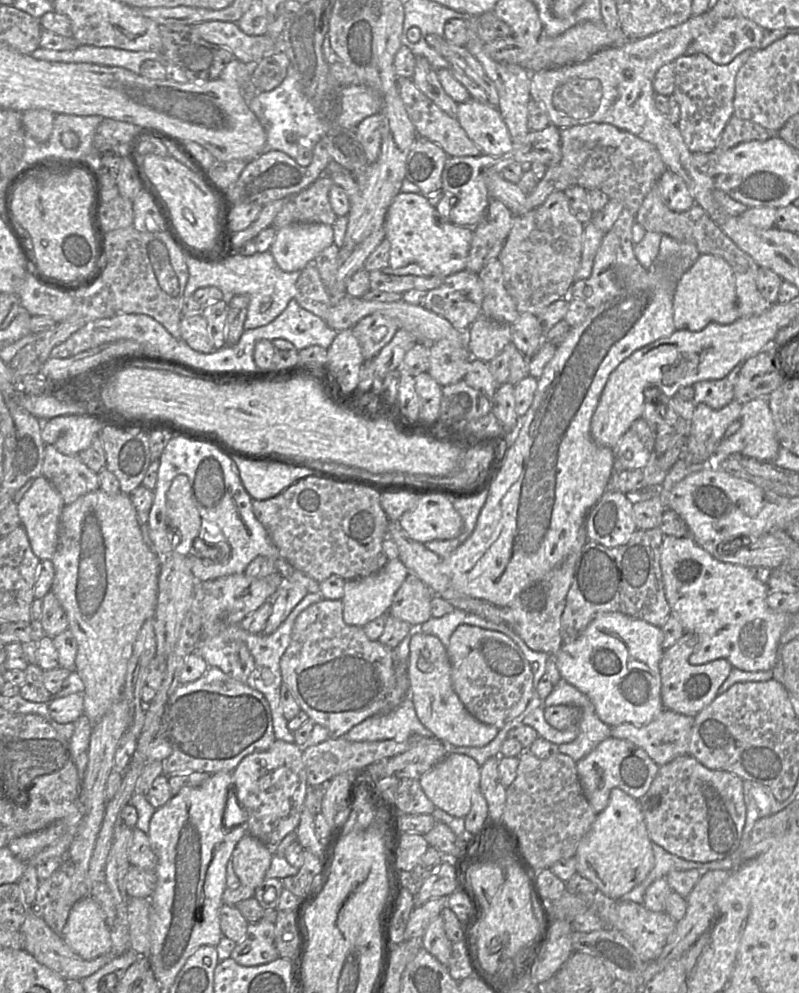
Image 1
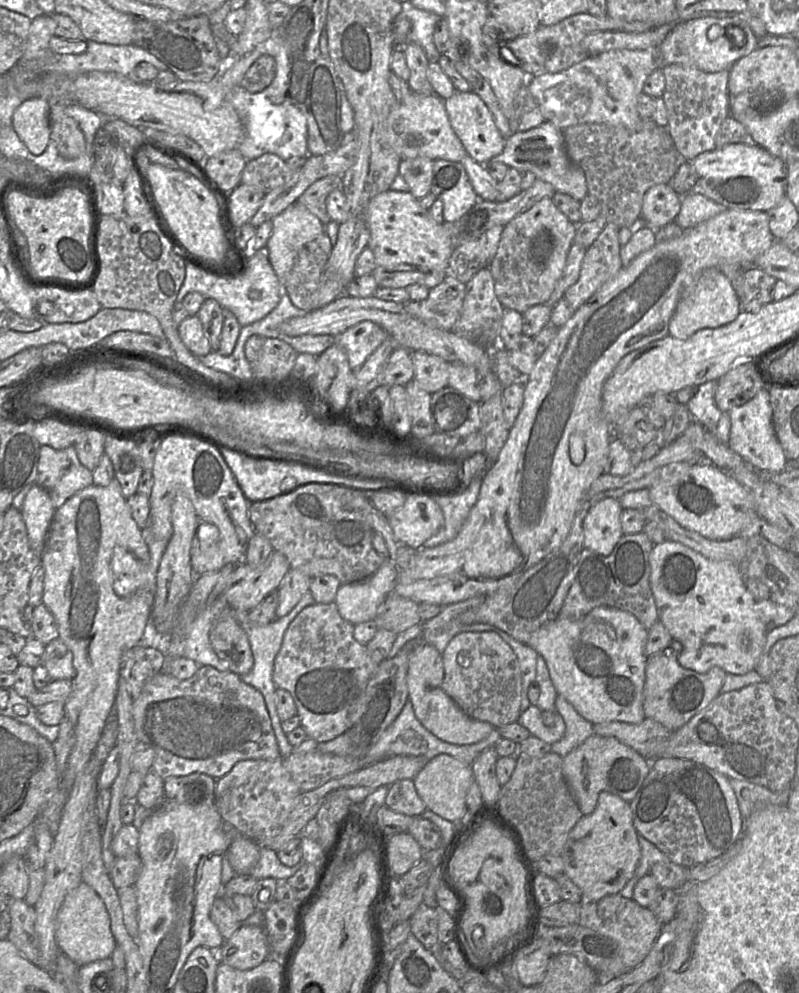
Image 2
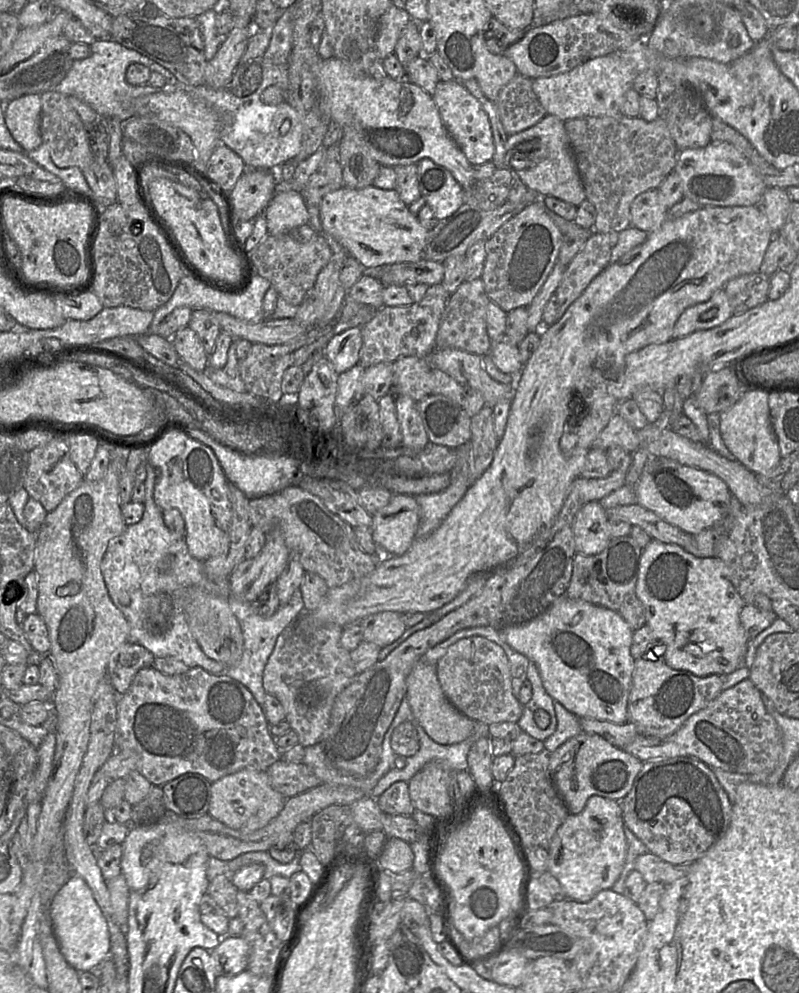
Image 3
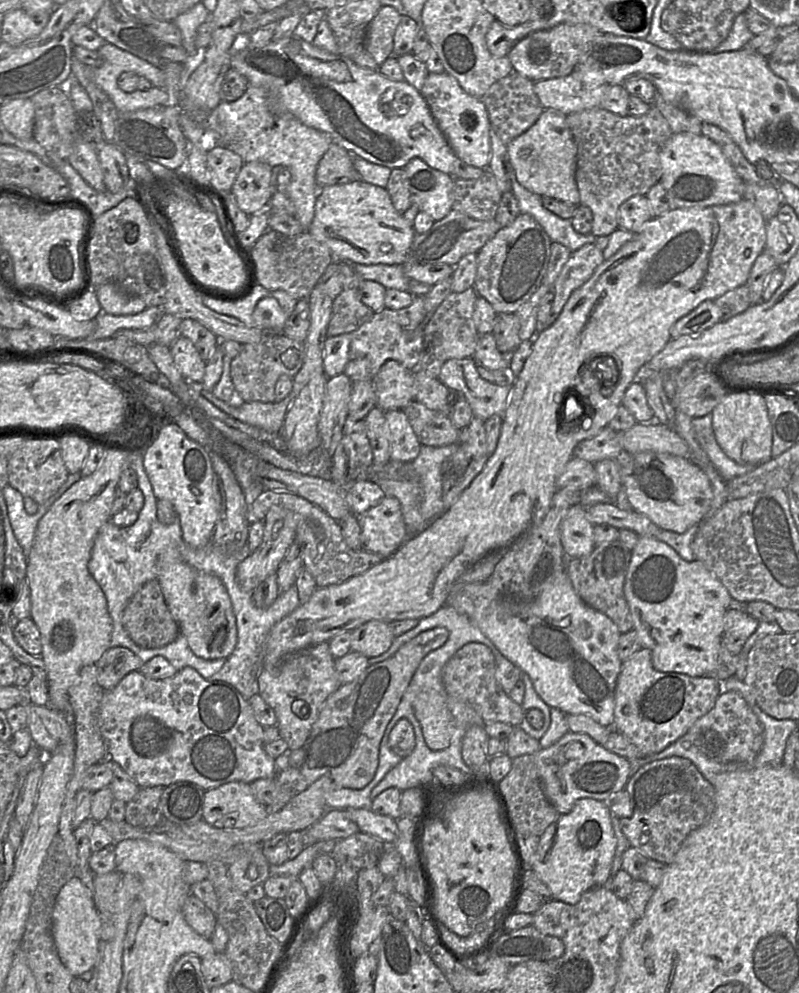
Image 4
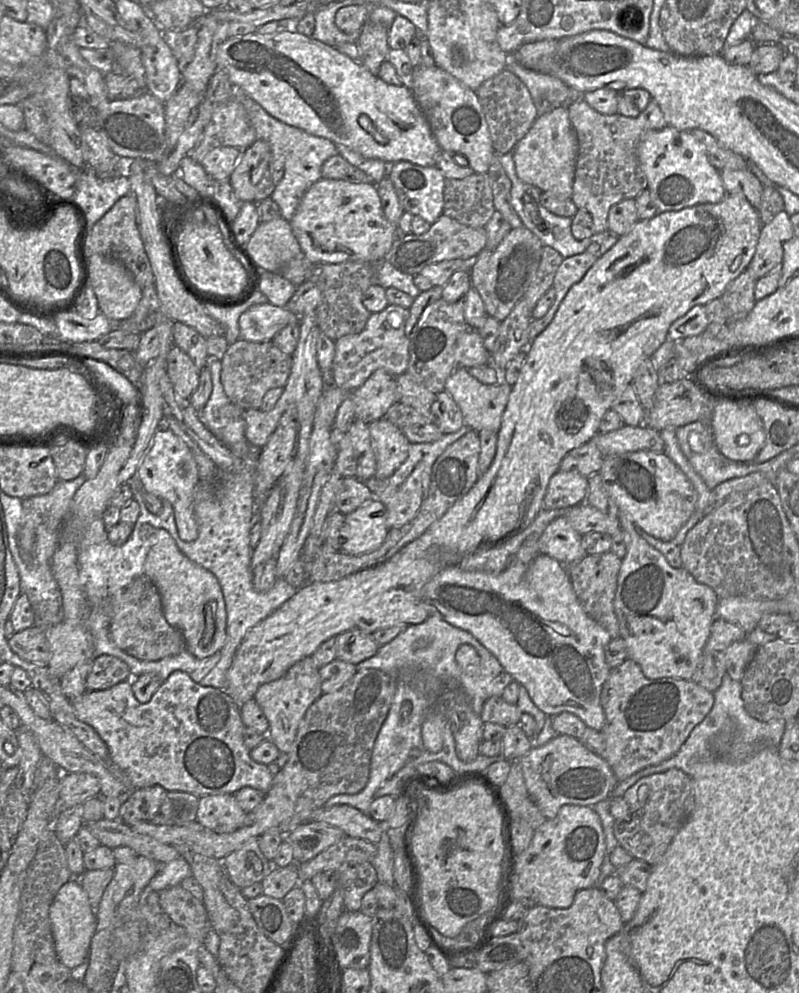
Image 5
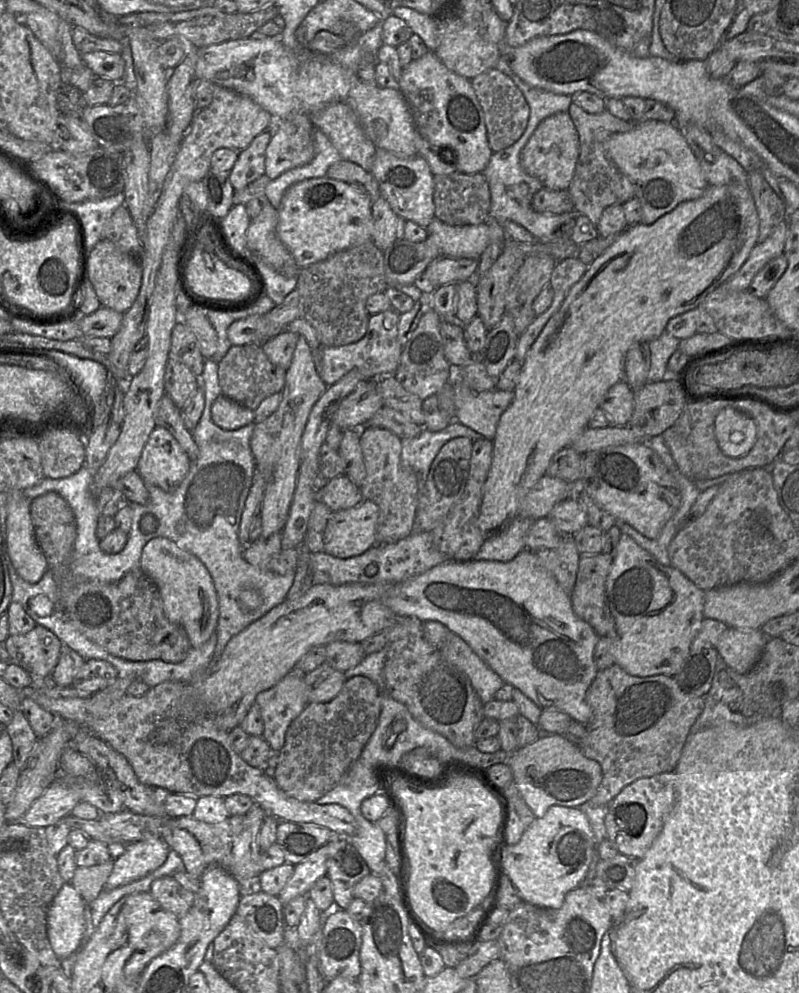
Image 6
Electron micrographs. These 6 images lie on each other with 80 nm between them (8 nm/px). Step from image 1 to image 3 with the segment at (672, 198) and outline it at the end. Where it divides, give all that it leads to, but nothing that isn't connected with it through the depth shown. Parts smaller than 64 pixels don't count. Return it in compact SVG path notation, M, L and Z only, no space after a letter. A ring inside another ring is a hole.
M651 189L636 196L630 206L631 226L651 232L668 218L669 210L660 202L658 189Z

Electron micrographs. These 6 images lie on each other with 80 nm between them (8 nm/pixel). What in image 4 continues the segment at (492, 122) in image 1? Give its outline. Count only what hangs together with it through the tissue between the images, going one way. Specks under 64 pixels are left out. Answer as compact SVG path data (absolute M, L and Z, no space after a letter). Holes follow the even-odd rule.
M430 72L420 94L455 155L467 166L487 169L490 162L490 123L482 101L465 92L446 72Z

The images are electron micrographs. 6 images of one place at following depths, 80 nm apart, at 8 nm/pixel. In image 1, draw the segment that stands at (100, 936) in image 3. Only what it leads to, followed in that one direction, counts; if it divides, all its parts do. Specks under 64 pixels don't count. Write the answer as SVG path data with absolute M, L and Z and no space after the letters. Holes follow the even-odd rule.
M86 896L73 905L62 938L86 960L96 959L111 950L110 928L104 911L94 898Z

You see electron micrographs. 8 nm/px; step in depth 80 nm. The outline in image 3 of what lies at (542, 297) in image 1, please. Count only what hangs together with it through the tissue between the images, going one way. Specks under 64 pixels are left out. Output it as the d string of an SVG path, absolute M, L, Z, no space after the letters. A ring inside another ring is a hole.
M542 199L530 203L485 243L486 259L480 278L489 299L506 312L527 307L558 263L564 237L551 213Z

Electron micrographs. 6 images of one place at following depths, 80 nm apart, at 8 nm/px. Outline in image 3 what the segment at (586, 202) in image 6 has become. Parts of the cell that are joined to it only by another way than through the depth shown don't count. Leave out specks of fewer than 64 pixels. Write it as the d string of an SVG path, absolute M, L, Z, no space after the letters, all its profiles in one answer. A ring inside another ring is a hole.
M584 117L569 119L565 122L571 148L588 199L596 209L596 220L592 233L620 232L631 227L630 206L636 196L657 189L674 170L678 148L669 131L667 123L660 117L648 122L641 117Z

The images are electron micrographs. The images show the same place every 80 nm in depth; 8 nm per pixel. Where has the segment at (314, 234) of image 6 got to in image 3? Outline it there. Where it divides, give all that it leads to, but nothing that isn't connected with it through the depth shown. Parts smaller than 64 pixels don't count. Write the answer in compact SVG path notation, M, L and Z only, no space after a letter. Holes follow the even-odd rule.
M341 187L322 198L319 216L321 234L334 238L364 267L381 268L399 263L416 263L423 259L429 231L420 224L417 215L409 211L394 189Z

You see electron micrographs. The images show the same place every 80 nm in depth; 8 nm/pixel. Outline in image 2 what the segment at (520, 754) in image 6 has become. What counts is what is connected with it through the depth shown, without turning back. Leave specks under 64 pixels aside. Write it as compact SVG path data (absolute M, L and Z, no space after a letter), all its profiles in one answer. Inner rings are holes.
M592 735L563 757L564 779L584 815L591 814L601 792L610 792L630 802L650 771L651 761L614 737Z

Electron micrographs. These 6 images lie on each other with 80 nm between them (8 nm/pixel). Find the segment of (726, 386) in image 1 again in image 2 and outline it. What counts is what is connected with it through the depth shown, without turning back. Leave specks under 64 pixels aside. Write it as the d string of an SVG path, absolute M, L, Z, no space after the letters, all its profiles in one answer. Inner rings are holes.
M708 381L699 385L695 395L686 404L693 419L713 434L723 413L715 403L717 386L717 381Z

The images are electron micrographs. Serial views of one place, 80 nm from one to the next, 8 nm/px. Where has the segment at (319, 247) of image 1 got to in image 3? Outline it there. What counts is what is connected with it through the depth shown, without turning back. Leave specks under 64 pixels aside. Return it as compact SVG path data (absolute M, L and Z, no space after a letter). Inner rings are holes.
M287 191L274 194L263 212L268 233L273 236L285 235L291 229L307 225L308 207L301 192Z

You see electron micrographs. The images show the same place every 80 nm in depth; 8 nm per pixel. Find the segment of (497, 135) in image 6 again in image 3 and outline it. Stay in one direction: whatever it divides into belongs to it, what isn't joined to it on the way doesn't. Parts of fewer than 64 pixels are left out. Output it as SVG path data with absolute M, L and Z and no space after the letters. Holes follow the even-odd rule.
M517 73L493 101L508 136L534 126L546 115L533 91L532 80Z

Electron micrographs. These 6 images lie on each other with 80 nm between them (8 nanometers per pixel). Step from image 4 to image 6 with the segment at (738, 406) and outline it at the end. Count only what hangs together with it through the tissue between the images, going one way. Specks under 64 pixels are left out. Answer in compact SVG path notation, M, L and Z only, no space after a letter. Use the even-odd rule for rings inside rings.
M726 407L715 417L714 434L722 453L737 458L746 455L755 444L757 426L750 416Z

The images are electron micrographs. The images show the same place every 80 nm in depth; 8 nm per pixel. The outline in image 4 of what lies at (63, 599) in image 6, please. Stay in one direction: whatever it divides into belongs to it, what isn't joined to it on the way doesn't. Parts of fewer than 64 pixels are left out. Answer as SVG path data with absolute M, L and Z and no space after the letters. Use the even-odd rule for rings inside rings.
M157 580L145 583L131 598L123 612L122 623L133 642L145 649L162 648L180 634L180 627L169 611Z

